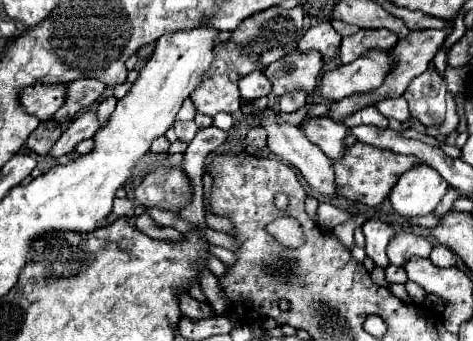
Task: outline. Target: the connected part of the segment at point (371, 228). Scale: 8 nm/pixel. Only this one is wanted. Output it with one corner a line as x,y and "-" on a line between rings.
371,218
363,224
363,234
365,234
365,240
367,240
367,256
373,258
373,262
381,268
387,268
389,260
387,260
387,254
385,254
385,248
389,244
389,240
393,238
393,226
387,224
387,222
381,222
377,218

